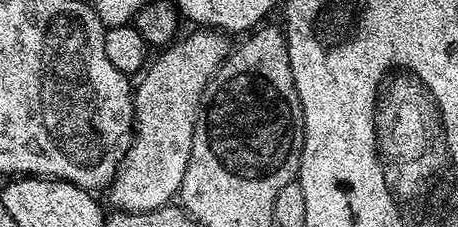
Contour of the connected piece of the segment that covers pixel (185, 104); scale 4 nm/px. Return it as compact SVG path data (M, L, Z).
M193 29L186 39L178 38L166 46L159 54L162 55L144 68L141 84L136 84L133 93L135 126L129 152L107 188L116 210L150 211L168 207L178 198L191 157L201 98L213 74L231 54L229 39L220 31Z

